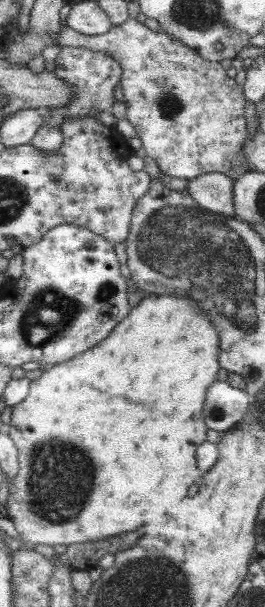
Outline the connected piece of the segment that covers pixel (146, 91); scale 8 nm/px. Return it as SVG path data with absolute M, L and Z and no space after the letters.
M128 19L124 24L113 25L111 32L87 36L67 24L58 32L58 46L89 48L115 58L122 67L121 88L126 104L126 119L135 127L146 156L155 159L159 170L168 176L187 181L199 175L214 172L234 180L247 170L241 154L243 140L248 138L248 104L244 98L244 85L236 82L231 69L224 70L224 62L209 61L188 45L170 38L162 31L151 32L144 23Z

